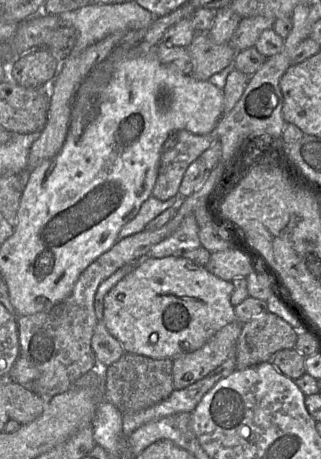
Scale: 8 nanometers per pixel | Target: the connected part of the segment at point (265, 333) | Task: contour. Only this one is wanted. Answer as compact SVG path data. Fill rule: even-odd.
M273 313L252 318L243 324L235 346L236 370L271 361L278 351L295 348L298 333Z

